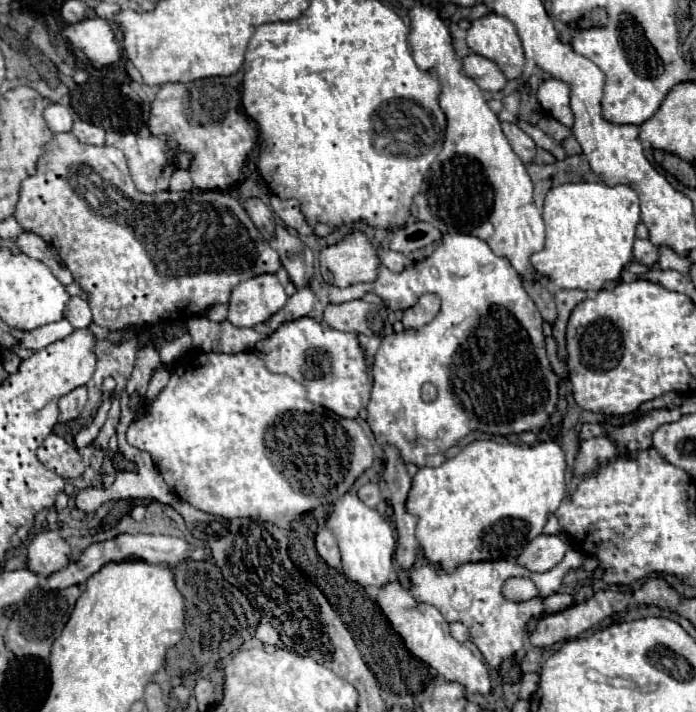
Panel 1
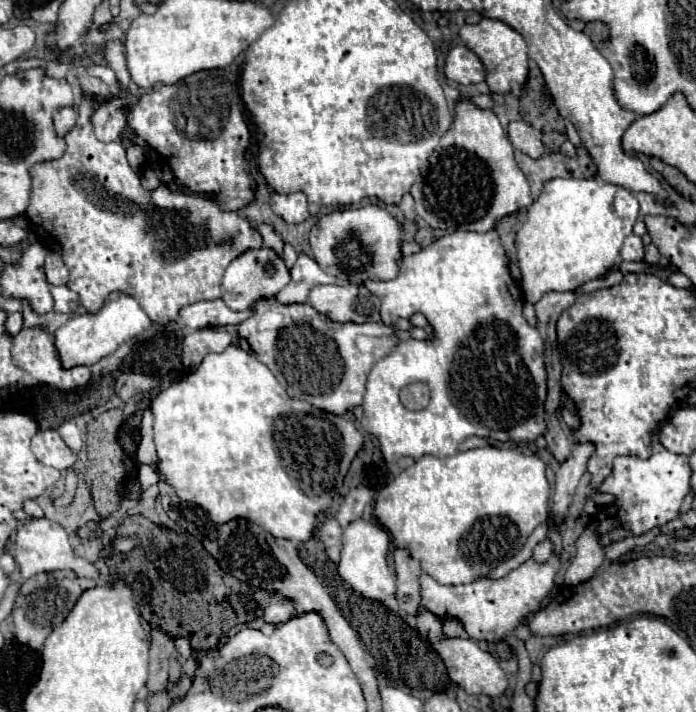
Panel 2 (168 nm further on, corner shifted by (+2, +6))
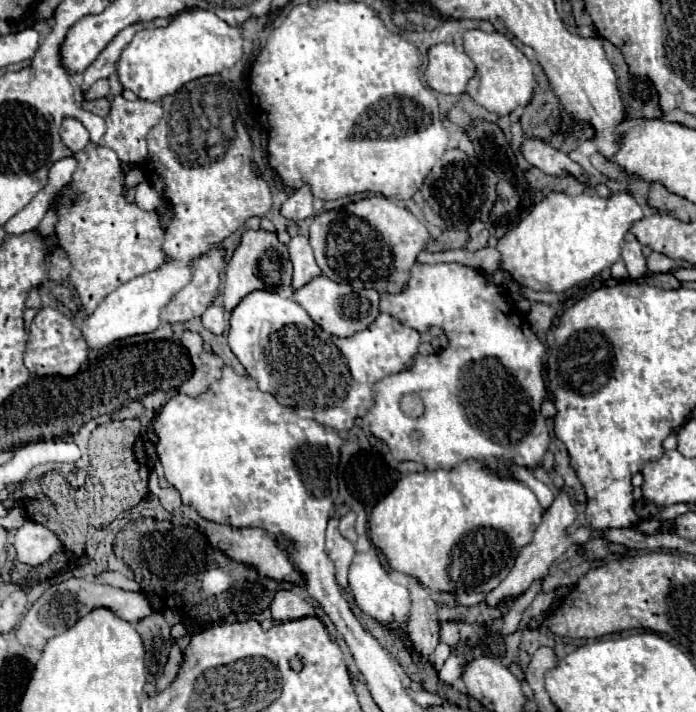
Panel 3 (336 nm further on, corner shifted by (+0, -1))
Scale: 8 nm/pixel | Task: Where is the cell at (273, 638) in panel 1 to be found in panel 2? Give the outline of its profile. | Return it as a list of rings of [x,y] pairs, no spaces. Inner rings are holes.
[[[277,599],[277,601],[273,601],[273,603],[265,609],[263,619],[265,619],[267,623],[275,623],[275,625],[277,625],[277,623],[285,623],[287,619],[291,619],[293,613],[295,613],[293,601],[289,601],[289,599]]]

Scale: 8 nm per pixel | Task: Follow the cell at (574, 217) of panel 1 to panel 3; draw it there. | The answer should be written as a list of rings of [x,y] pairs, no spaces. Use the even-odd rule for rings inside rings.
[[[565,192],[547,194],[503,240],[499,240],[497,250],[501,252],[503,270],[517,280],[521,286],[537,292],[565,292],[579,282],[595,278],[599,272],[611,268],[621,256],[621,244],[625,234],[631,230],[633,222],[645,216],[643,208],[627,192],[615,192],[601,198],[591,192],[577,196],[567,196]]]

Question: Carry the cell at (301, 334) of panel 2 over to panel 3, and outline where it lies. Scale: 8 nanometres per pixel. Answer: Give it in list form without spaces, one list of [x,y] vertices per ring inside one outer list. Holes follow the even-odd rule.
[[[251,292],[251,296],[245,296],[237,304],[237,308],[231,312],[227,342],[239,362],[245,366],[247,374],[257,380],[263,392],[271,392],[279,404],[295,408],[299,416],[317,420],[333,430],[349,430],[355,418],[365,416],[367,408],[373,404],[373,382],[411,368],[411,360],[421,344],[417,330],[401,326],[387,314],[379,314],[367,330],[361,330],[349,338],[327,334],[293,298],[283,298],[275,292]]]

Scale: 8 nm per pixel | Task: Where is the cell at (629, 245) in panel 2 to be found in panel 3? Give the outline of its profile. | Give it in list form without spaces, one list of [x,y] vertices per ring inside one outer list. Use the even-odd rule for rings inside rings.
[[[637,240],[633,242],[625,242],[623,246],[623,252],[621,252],[621,258],[629,270],[629,276],[633,280],[641,278],[645,272],[647,272],[647,266],[645,266],[645,256],[641,252],[641,244]]]

